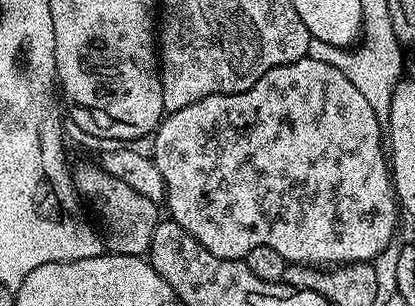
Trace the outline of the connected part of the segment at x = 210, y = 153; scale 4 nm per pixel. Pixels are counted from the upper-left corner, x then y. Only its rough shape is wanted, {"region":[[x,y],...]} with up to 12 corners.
{"region":[[314,55],[154,134],[210,255],[375,262],[398,202],[362,91]]}

